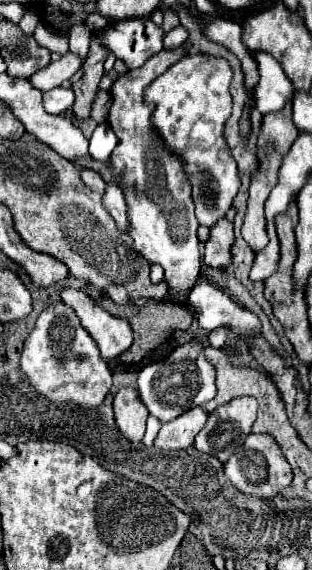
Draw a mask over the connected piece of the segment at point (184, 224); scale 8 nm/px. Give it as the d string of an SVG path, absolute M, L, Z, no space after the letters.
M182 48L162 50L140 68L116 78L110 90L112 106L108 114L108 124L118 136L118 146L108 162L118 176L128 206L128 236L134 240L134 248L148 262L156 262L164 268L164 280L168 282L172 294L186 292L200 274L202 258L196 238L198 220L194 218L190 184L182 172L182 162L168 154L162 140L150 130L150 114L154 108L142 100L142 92L156 76L166 72L168 66L178 62L184 54L186 52Z

